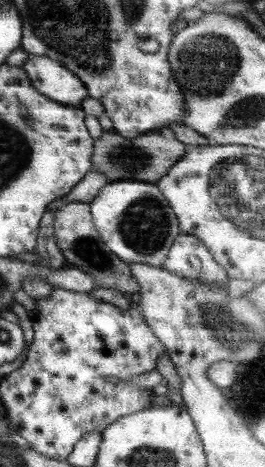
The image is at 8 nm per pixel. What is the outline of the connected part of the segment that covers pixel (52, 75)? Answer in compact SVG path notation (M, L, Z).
M29 54L22 67L33 86L51 100L61 104L81 105L89 97L89 89L83 80L65 65L48 56Z

